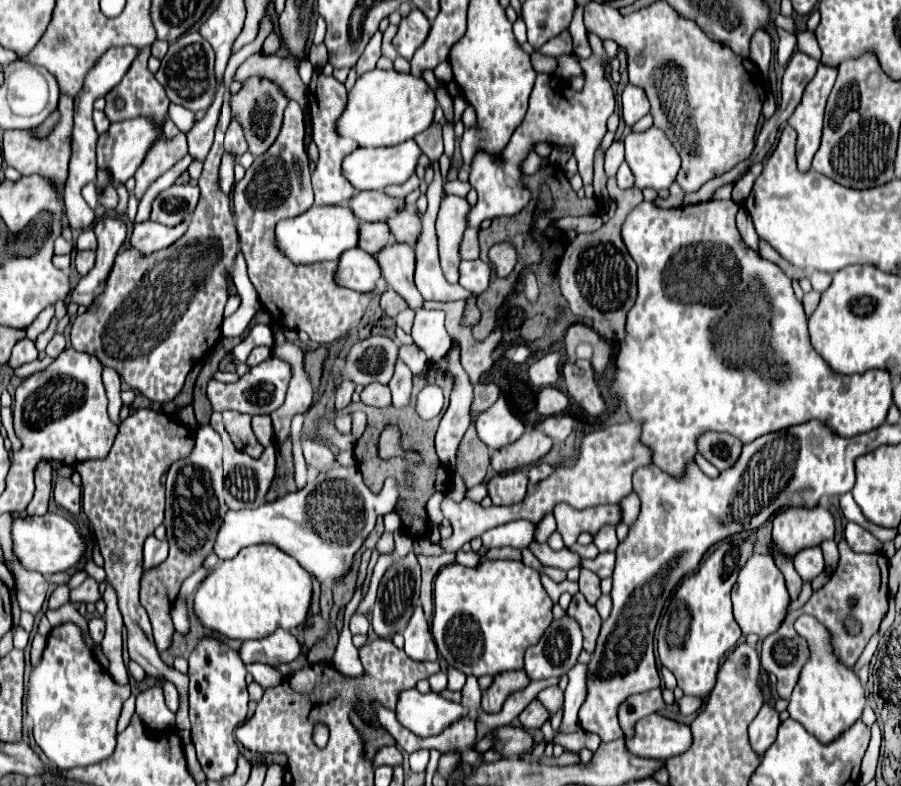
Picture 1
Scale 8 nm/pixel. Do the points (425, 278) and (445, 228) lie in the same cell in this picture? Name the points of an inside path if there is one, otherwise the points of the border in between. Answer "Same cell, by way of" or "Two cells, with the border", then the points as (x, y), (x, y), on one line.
Two cells, with the border (443, 198), (442, 202), (440, 203), (440, 208), (435, 222), (439, 262), (440, 267), (444, 272), (444, 277), (451, 284), (456, 284), (458, 282)

